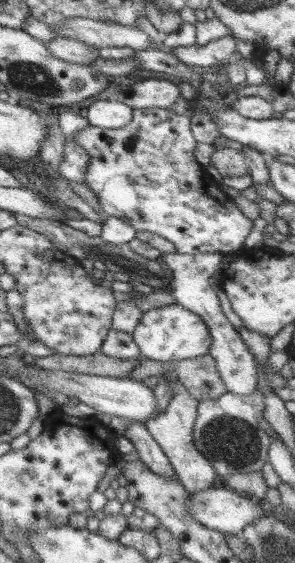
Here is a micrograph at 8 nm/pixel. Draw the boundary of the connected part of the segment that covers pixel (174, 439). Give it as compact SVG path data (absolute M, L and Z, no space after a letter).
M173 369L162 372L160 377L167 379L172 384L172 393L174 395L167 408L161 410L160 414L157 414L153 419L143 422L145 428L151 433L163 454L169 459L176 476L188 493L214 488L213 484L216 483L219 476L211 462L193 444L193 427L198 413L199 401L193 398L185 386L179 382L178 376Z

